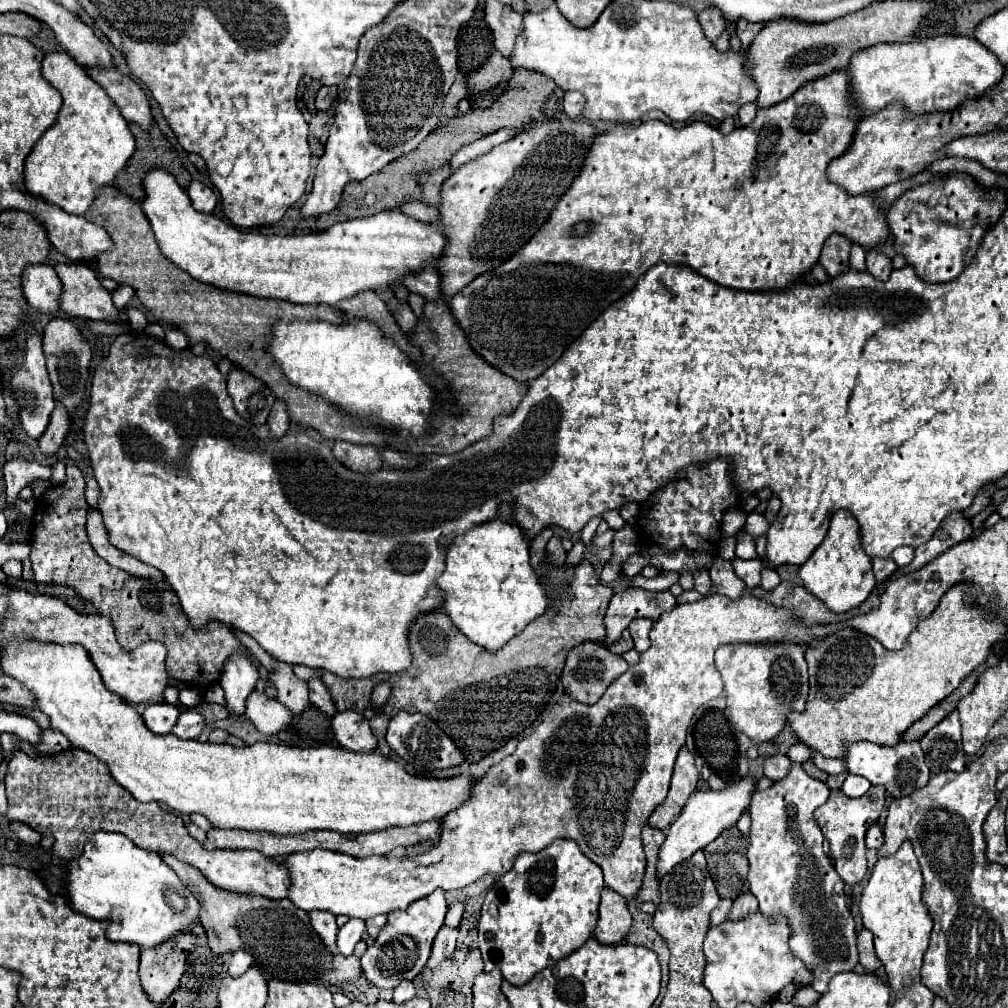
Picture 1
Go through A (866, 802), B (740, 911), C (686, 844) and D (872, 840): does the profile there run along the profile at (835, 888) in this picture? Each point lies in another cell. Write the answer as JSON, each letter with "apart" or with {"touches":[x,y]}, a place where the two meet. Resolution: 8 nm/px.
{"A":{"touches":[816,819]},"B":{"touches":[756,899]},"C":{"touches":[750,799]},"D":"apart"}

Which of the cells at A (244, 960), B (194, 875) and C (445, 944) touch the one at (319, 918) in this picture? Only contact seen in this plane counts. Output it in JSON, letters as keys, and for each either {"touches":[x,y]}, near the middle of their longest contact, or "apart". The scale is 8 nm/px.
{"A":"apart","B":{"touches":[318,934]},"C":"apart"}

